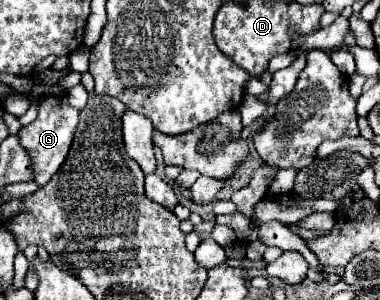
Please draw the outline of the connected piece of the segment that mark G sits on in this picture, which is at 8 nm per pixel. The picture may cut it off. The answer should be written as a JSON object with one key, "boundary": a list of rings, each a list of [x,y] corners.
{"boundary":[[[47,94],[43,98],[35,98],[35,104],[39,106],[37,120],[31,122],[29,126],[23,126],[17,136],[19,136],[21,146],[27,150],[29,158],[31,158],[33,182],[37,186],[45,186],[67,158],[67,152],[69,152],[69,146],[73,142],[73,134],[75,134],[75,128],[79,122],[79,110],[67,102],[65,94],[59,94],[59,96]]]}

